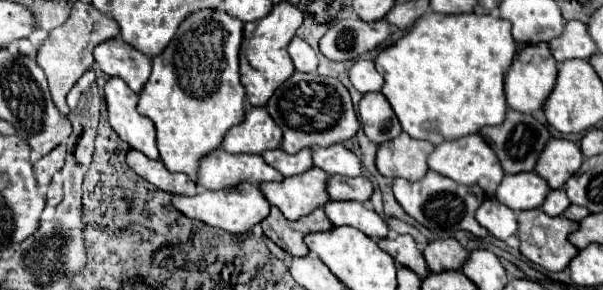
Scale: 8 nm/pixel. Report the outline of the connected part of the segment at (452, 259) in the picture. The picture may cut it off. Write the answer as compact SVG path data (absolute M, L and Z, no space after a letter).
M453 237L435 239L435 241L427 243L427 247L423 249L427 267L435 273L449 271L449 269L461 269L467 255L469 255L469 251Z

